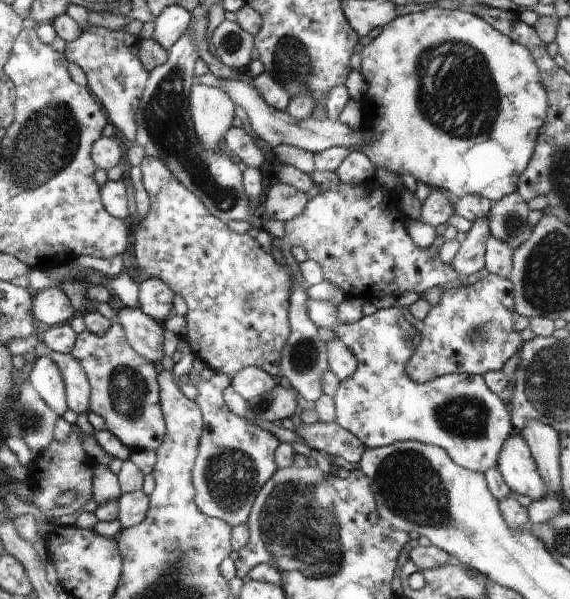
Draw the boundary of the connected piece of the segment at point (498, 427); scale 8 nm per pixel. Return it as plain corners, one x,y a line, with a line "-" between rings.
324,301
308,302
308,314
319,327
328,327
351,350
358,361
358,368
339,384
333,396
336,424
359,438
365,448
379,449
396,441
418,441
442,447
458,464
485,476
491,468
497,468
499,452
510,439
514,424
503,400
495,396
478,375
451,374
435,378
434,381
417,383
409,374
411,358
422,343
421,333
412,326
395,306
377,309
374,314
364,315
358,322
342,322
337,304

